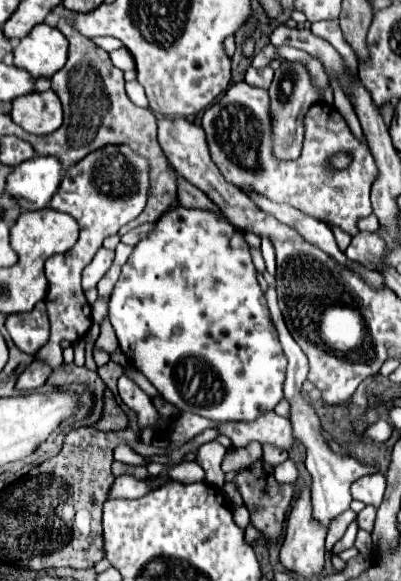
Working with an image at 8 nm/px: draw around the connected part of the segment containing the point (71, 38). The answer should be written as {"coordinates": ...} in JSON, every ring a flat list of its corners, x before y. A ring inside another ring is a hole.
{"coordinates":[[58,21,58,29,68,39,68,61,62,71,52,77,52,91,58,95,64,109,64,123,60,129,46,137,24,135,36,155,58,157,62,161,62,171,76,165,82,157,100,149,102,145,130,145,130,149,138,151,142,157,150,161,150,197,146,201,146,209,140,217,124,225,118,232,120,236,128,233,142,223,154,223,162,217,164,211,176,199,176,171,170,169,158,141,156,141,156,115,150,109,136,107,126,91,124,91,124,73,112,65,110,55,96,47,88,37,78,33,70,21]]}

